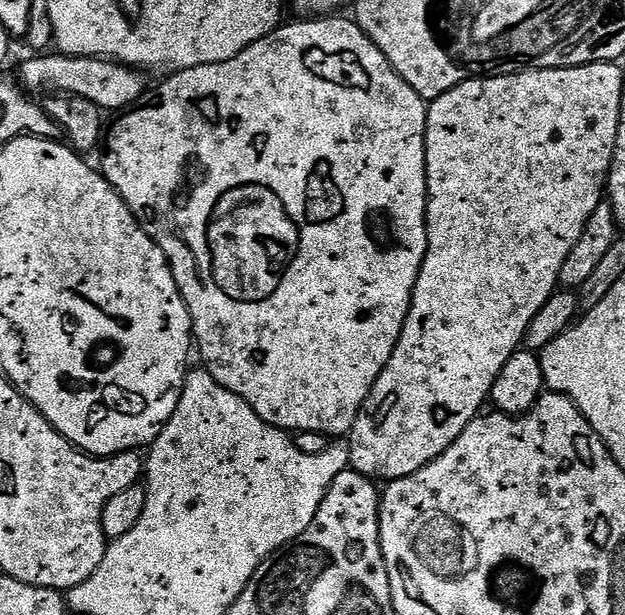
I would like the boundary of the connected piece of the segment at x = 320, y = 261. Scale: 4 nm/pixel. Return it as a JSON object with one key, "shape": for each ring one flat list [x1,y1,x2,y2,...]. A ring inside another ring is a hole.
{"shape":[[301,18,296,21,298,24,287,25,288,23,286,23,284,26,278,27,277,31,270,36,265,36,259,42,247,46,247,50,235,54,235,58,231,58,227,62,195,66,182,72,166,75,162,79,165,81,146,100,144,97,128,110,122,111,114,119,118,120,110,128,108,125,107,139,103,144,103,148,106,148,105,161,99,164,106,182,121,195,123,202,127,202,131,214,135,214,135,218,143,226,145,233,157,243,159,250,163,250,173,271,175,282,179,286,179,294,191,314,195,348,198,353,201,351,202,361,200,360,200,363,205,371,211,374,211,378,215,378,215,382,219,382,219,386,231,390,231,394,239,394,239,398,243,398,243,402,247,402,247,406,251,406,251,410,255,410,255,414,259,414,259,418,263,418,263,422,276,428,284,428,290,434,322,432,327,438,341,438,351,431,359,410,365,405,366,398,371,394,379,374,383,374,383,370,399,342,401,331,407,322,407,314,411,310,415,282,419,278,419,270,423,266,423,258,427,254,425,207,429,201,427,178,425,177,425,127,429,113,427,101,415,90,411,90,411,86,407,86,407,82,403,82,403,78,399,78,399,74,393,69,391,62,387,62,387,58,381,53,379,46,375,46,375,42,371,42,371,38,367,38,367,34,358,24,352,19,337,19,341,18]]}

